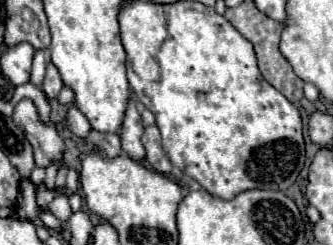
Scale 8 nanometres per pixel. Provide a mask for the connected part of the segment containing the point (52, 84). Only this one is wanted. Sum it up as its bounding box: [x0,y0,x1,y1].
[43,62,63,100]

